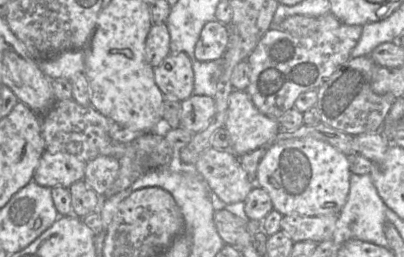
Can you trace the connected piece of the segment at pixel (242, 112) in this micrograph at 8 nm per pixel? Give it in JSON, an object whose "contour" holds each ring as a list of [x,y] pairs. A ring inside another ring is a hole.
{"contour":[[[238,90],[229,96],[224,128],[231,139],[230,150],[238,157],[274,143],[282,130],[279,120],[262,114],[247,91]]]}

